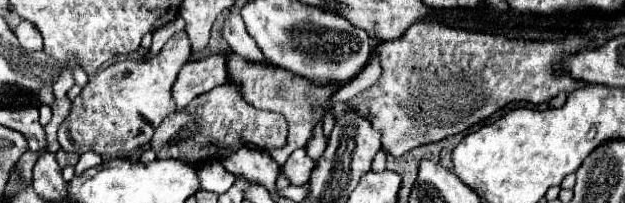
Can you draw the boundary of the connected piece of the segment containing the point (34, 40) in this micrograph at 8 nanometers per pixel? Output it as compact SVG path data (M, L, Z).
M22 21L18 27L16 27L16 37L20 41L20 45L30 51L30 53L40 53L42 51L42 35L38 33L38 29L28 23L28 21Z

